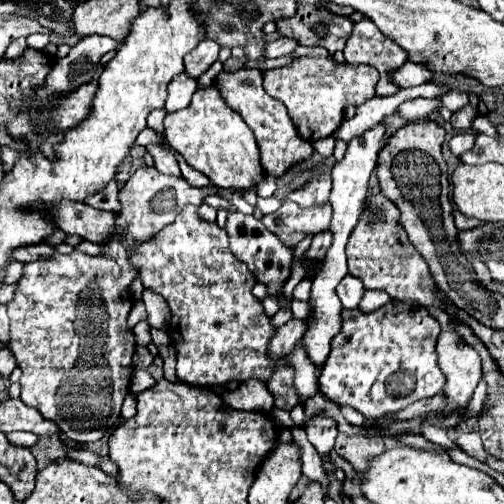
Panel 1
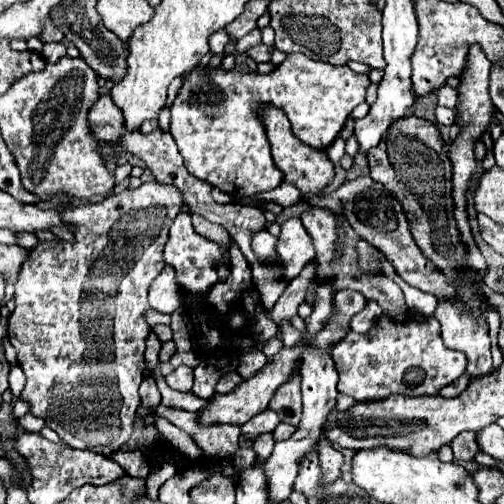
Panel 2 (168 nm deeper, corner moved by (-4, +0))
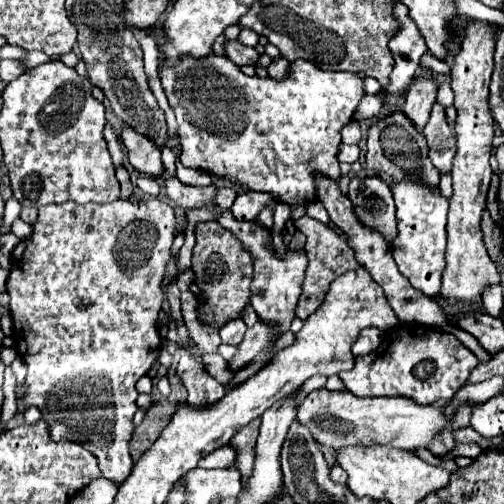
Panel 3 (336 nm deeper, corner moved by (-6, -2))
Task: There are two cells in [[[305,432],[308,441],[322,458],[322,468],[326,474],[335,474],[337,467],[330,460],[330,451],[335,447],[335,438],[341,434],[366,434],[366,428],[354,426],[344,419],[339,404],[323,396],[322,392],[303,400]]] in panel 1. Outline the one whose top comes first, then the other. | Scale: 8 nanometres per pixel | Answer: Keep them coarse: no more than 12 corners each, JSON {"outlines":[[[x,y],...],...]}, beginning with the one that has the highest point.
{"outlines":[[[322,392],[303,400],[306,418],[334,420],[341,434],[366,434],[366,428],[349,424],[339,404]],[[305,419],[308,441],[322,458],[326,474],[337,467],[330,460],[339,432],[334,420]]]}

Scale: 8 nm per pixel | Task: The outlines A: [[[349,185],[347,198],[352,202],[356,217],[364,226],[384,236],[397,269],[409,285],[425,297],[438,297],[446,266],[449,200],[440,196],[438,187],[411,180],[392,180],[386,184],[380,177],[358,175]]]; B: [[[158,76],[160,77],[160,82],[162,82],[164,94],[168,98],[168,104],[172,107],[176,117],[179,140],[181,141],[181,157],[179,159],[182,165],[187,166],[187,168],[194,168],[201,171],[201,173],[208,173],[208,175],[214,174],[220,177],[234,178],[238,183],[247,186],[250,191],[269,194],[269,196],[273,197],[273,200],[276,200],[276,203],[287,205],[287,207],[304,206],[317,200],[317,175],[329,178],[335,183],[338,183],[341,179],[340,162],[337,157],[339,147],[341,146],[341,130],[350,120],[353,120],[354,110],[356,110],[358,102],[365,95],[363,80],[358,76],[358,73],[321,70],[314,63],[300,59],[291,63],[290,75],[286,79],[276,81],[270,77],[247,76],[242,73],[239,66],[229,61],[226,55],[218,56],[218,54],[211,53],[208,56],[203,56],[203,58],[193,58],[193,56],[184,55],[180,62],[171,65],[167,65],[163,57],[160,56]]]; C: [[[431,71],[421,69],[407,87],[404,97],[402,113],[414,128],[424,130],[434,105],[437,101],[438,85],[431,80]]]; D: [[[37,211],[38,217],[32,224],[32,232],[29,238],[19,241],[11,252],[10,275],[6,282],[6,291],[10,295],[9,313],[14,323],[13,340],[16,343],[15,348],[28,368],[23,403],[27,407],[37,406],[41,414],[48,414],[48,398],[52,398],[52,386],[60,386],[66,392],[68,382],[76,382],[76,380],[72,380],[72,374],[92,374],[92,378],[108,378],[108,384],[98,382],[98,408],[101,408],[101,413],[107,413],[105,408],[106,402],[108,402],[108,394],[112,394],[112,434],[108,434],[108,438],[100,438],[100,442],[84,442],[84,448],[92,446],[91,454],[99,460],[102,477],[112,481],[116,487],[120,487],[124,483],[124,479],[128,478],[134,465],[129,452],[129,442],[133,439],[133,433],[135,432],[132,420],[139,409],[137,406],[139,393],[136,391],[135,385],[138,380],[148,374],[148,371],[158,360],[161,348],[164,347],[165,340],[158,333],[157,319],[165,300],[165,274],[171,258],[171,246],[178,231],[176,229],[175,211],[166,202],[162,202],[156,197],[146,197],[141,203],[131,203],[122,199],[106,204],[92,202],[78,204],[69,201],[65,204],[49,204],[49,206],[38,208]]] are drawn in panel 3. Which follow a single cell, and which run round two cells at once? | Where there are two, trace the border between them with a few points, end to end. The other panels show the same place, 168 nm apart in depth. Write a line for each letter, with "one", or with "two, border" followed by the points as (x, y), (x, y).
A: two, border (389, 184), (388, 188), (394, 202), (396, 234), (388, 242)
B: one
C: one
D: one

